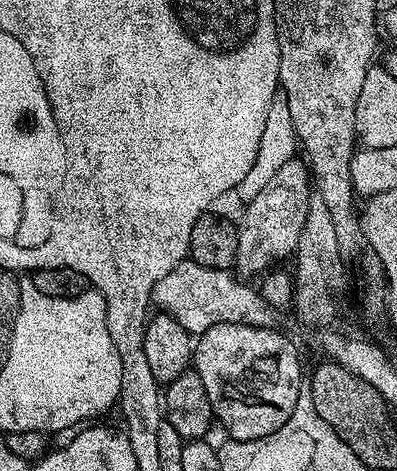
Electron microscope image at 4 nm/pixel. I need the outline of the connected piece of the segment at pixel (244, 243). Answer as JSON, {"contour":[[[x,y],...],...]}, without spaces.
{"contour":[[[289,159],[283,166],[279,166],[279,170],[275,170],[268,177],[270,180],[248,197],[246,204],[249,205],[237,224],[235,268],[242,277],[260,277],[270,267],[269,260],[275,259],[276,256],[285,256],[288,252],[289,255],[296,253],[299,234],[303,234],[303,222],[306,221],[311,199],[310,169],[301,160],[302,165],[297,160]]]}

